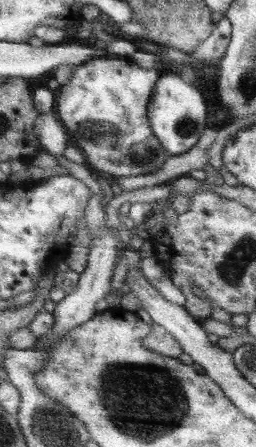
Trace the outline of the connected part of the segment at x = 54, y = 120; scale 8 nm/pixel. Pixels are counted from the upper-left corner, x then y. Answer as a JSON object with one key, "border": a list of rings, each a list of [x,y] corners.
{"border":[[[38,113],[34,120],[34,133],[41,148],[52,156],[63,156],[65,147],[71,144],[68,130],[53,113]]]}

